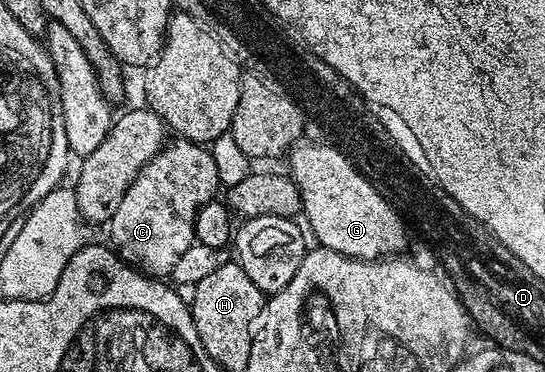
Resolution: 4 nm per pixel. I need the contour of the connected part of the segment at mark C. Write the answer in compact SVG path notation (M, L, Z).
M170 139L160 152L154 154L140 168L137 176L122 194L115 214L107 222L110 240L108 243L117 257L130 268L136 268L138 272L154 278L168 277L172 273L175 262L179 262L180 255L194 244L193 219L202 205L214 199L213 191L216 188L219 188L219 181L212 151L208 147L194 144L191 140Z

